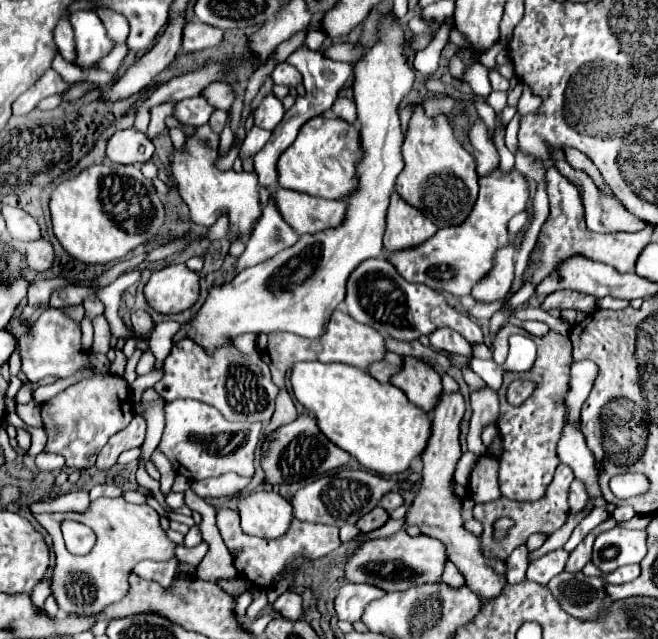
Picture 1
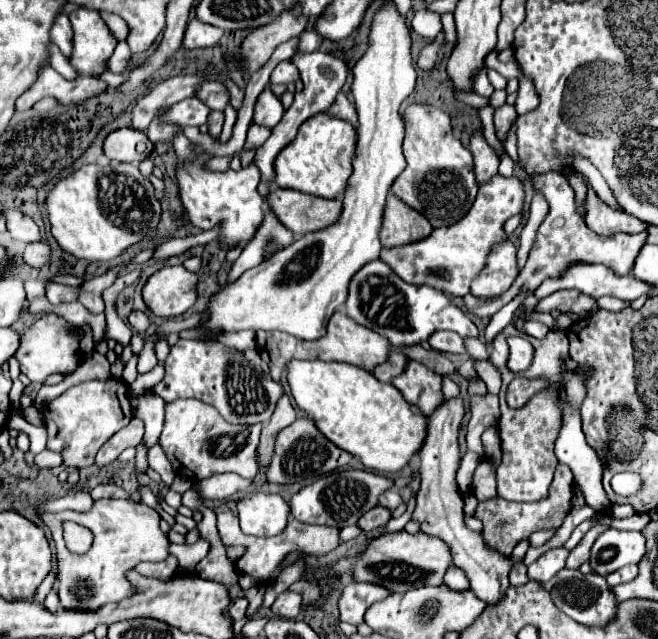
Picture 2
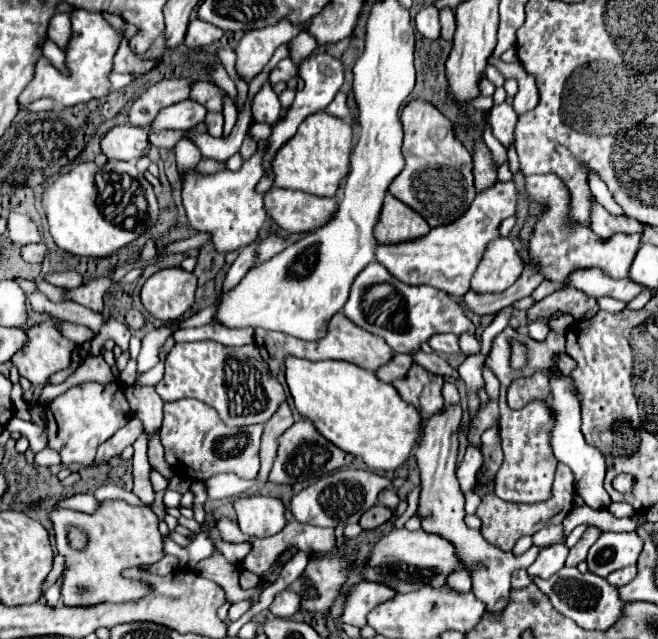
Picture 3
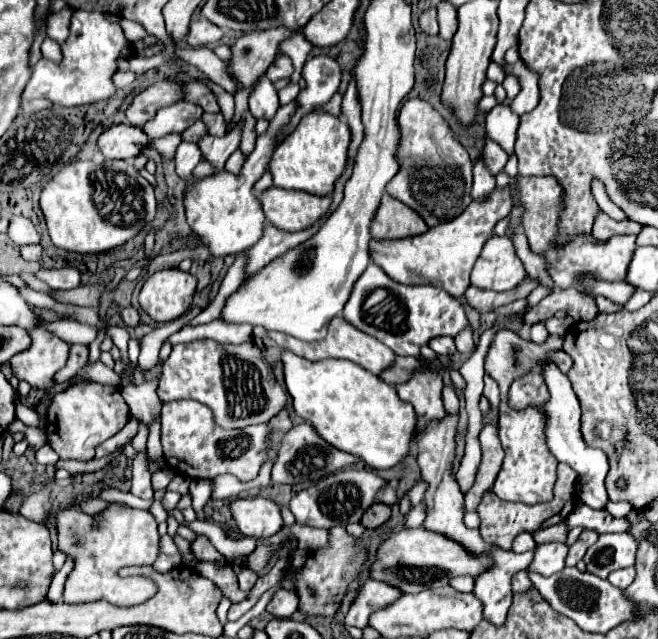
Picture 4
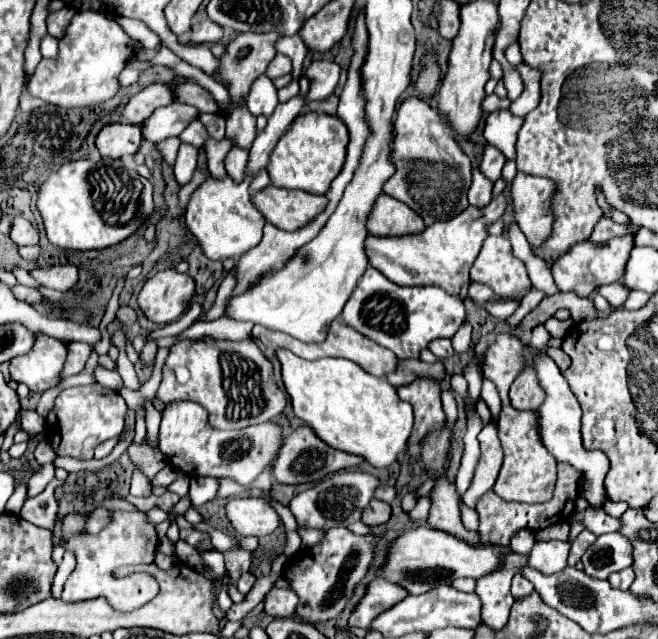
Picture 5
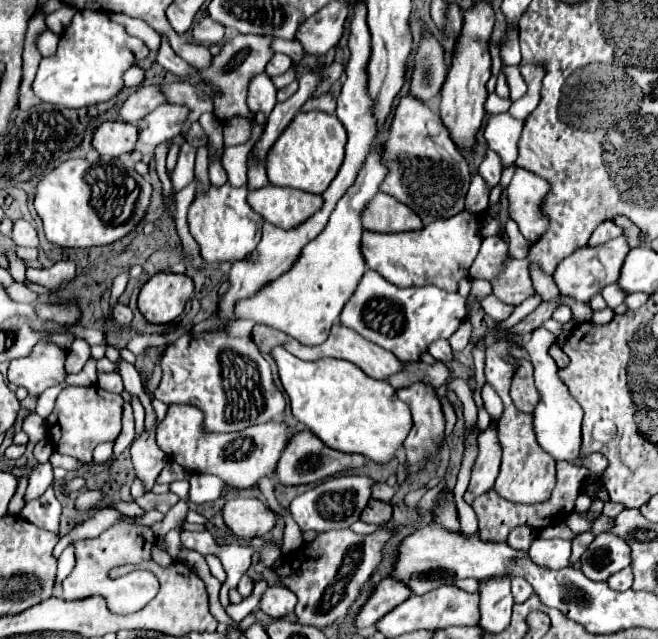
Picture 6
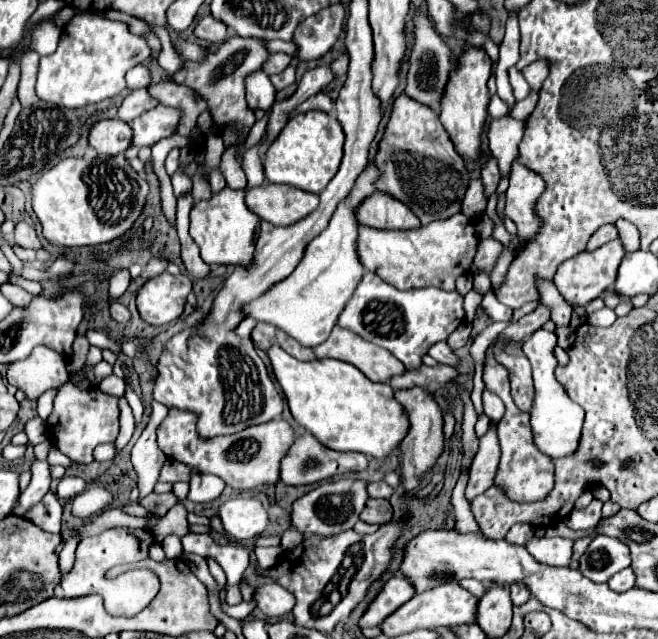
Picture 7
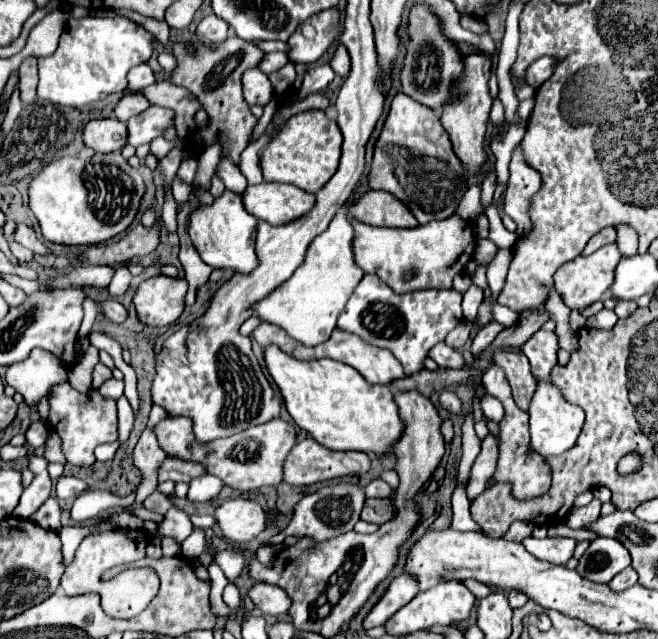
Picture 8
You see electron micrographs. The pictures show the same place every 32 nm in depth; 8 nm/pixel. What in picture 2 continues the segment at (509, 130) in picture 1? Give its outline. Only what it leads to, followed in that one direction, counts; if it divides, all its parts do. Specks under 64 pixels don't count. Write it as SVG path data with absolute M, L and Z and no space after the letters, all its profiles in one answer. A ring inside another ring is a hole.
M516 122L510 128L510 132L508 132L508 140L504 143L505 150L509 154L509 156L513 159L514 165L517 165L518 162L518 152L517 152L517 138L516 138Z

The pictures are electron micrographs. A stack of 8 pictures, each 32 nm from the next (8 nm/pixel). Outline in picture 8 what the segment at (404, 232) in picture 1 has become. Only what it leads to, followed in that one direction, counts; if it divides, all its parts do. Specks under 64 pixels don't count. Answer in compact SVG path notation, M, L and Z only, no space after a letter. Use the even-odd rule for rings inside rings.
M368 190L362 192L352 204L350 212L356 220L372 226L388 226L388 228L414 228L418 226L418 220L412 216L412 212L396 200L390 192L380 190Z

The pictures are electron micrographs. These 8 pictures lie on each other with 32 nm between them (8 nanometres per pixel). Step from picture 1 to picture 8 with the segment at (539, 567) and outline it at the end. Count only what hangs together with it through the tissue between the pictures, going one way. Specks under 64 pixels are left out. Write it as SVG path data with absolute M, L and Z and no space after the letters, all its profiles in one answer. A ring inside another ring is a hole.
M524 538L522 546L538 560L546 560L552 564L566 564L576 548L576 540L572 538Z

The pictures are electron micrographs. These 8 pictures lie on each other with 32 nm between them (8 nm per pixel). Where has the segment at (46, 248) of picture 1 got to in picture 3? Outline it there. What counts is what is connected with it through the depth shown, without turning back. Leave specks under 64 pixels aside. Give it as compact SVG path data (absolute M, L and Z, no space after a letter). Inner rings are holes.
M28 244L22 248L22 258L26 262L32 262L32 264L42 264L44 252L46 252L44 244Z

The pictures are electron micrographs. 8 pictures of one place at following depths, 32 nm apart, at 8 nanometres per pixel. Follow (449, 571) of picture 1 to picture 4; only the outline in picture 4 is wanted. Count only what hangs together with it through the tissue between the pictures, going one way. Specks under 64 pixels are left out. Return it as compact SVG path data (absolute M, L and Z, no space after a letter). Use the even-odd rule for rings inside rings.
M460 576L460 578L454 578L450 580L450 586L460 590L460 592L472 592L474 588L474 578L472 576Z

